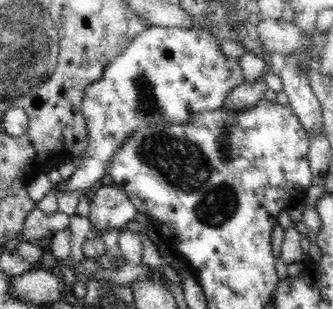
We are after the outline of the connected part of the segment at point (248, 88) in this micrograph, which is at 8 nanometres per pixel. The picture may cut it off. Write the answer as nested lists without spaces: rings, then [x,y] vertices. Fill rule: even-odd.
[[[267,65],[257,81],[244,81],[242,84],[236,85],[231,90],[223,102],[223,107],[233,111],[243,111],[251,109],[261,98],[265,98],[264,91],[266,87],[264,82],[264,73],[273,72],[271,65]]]

